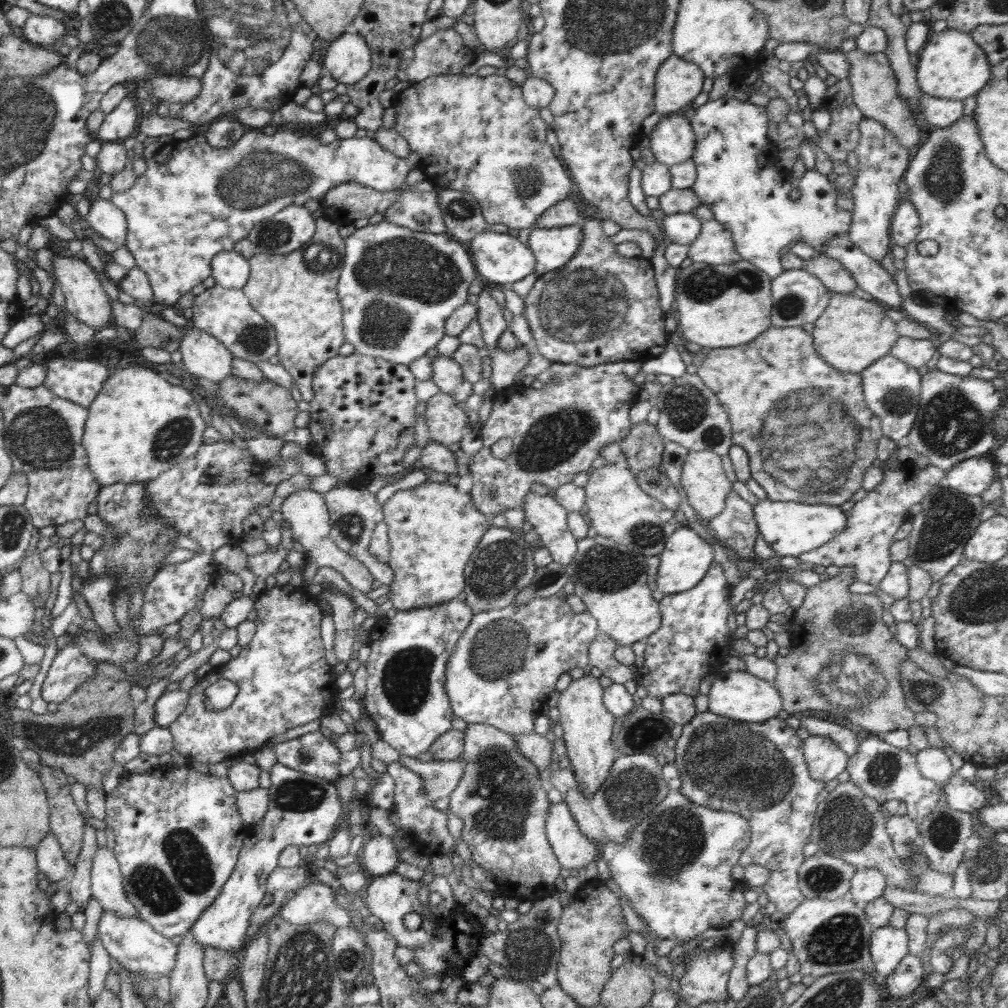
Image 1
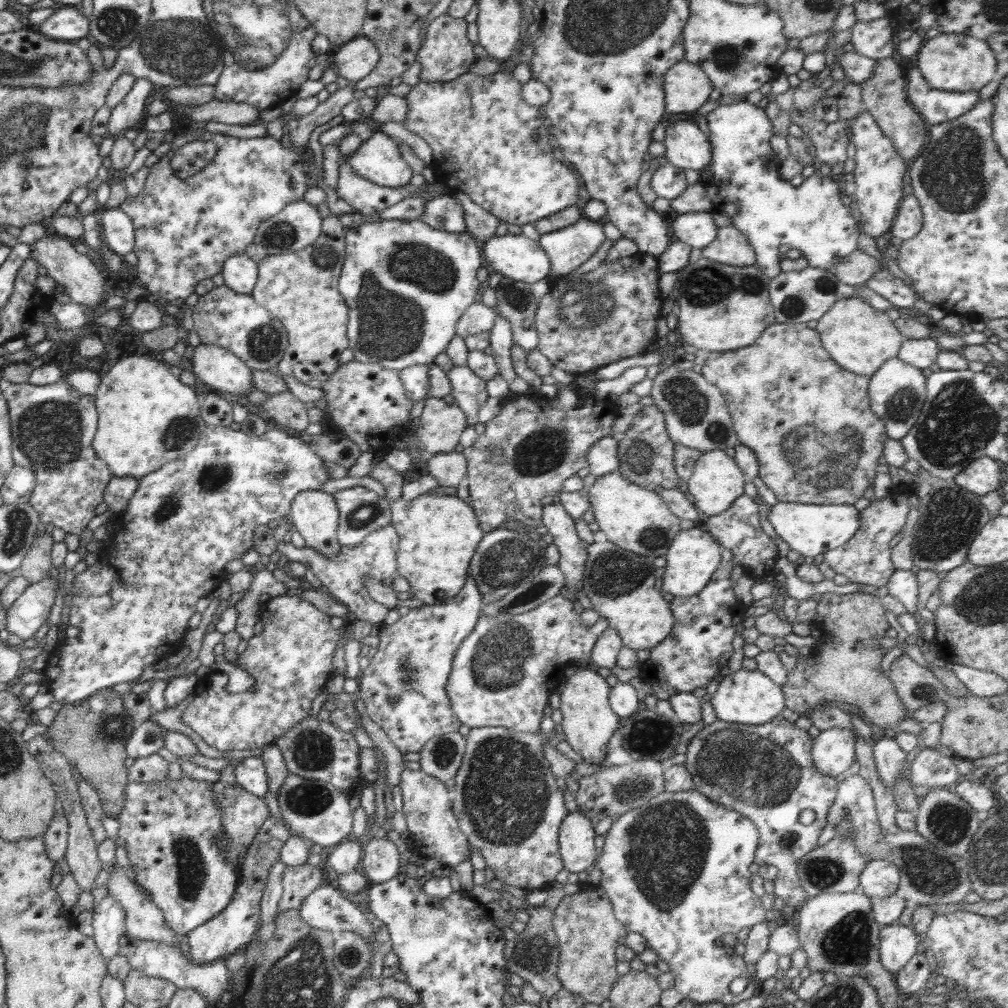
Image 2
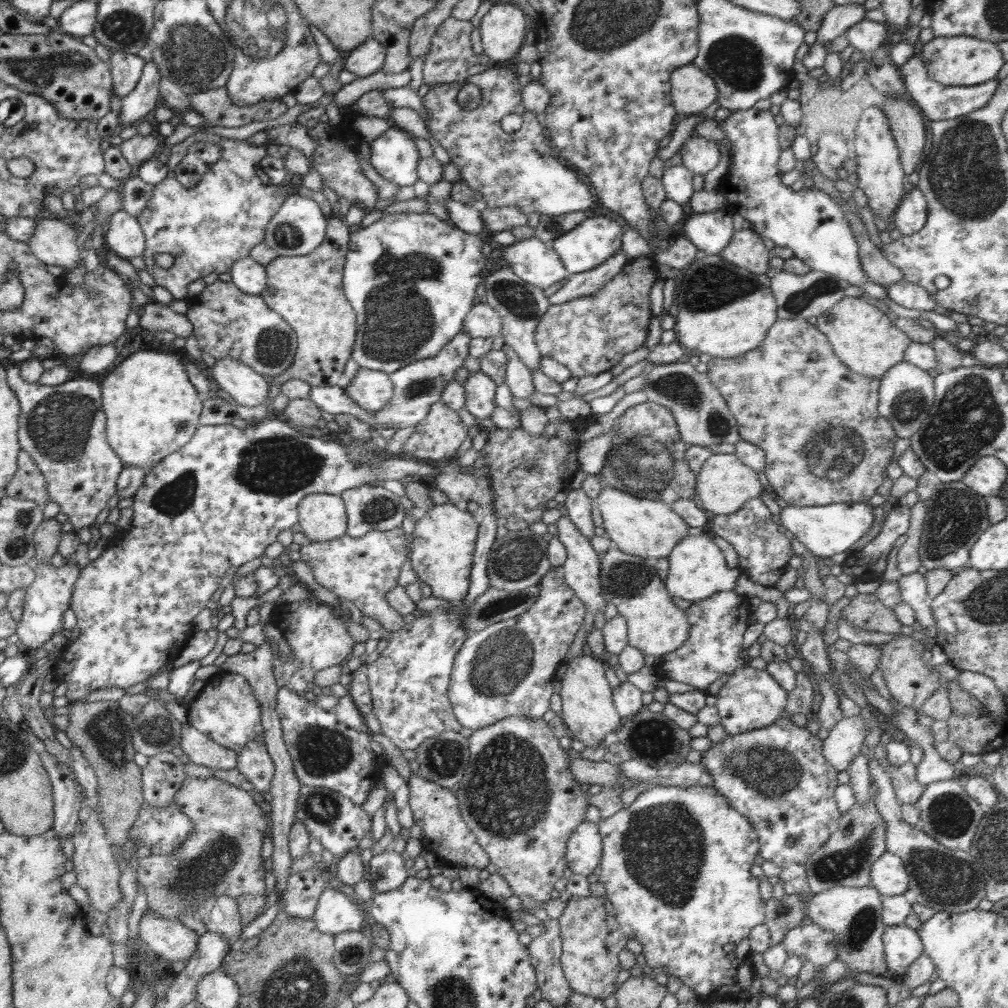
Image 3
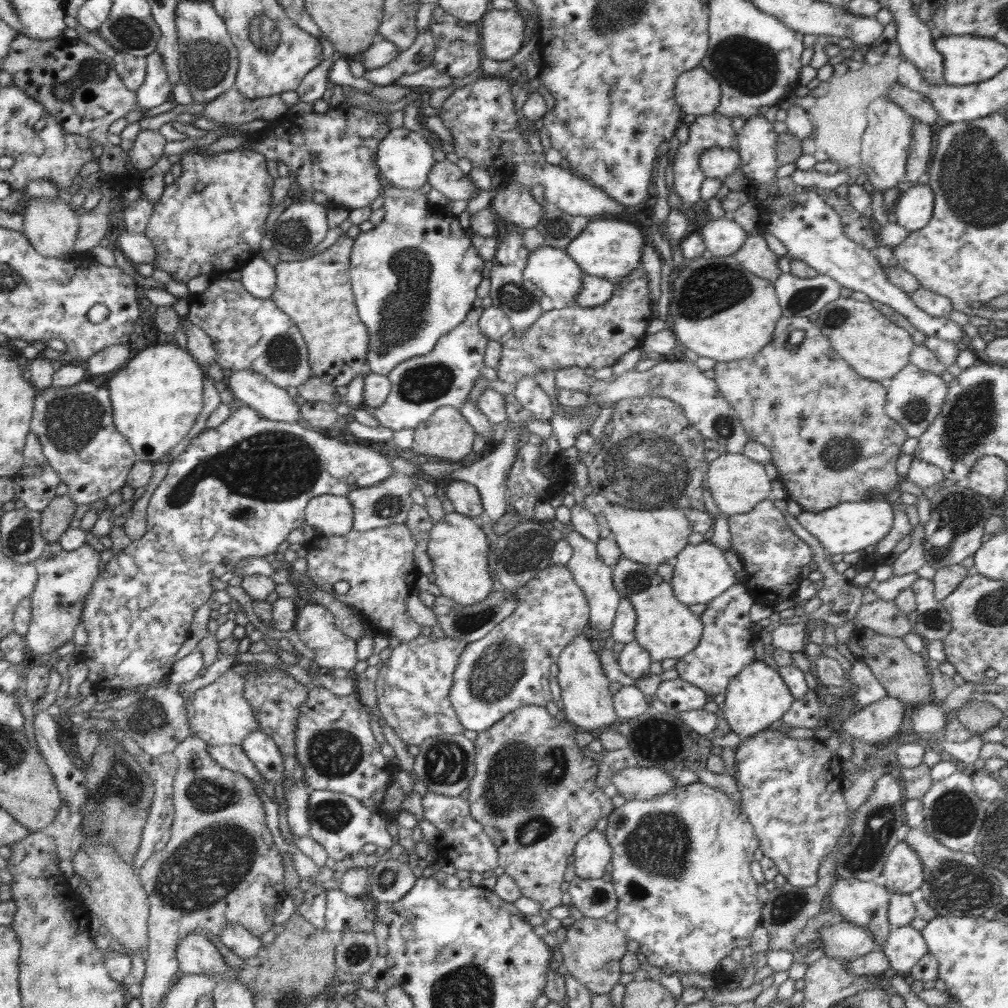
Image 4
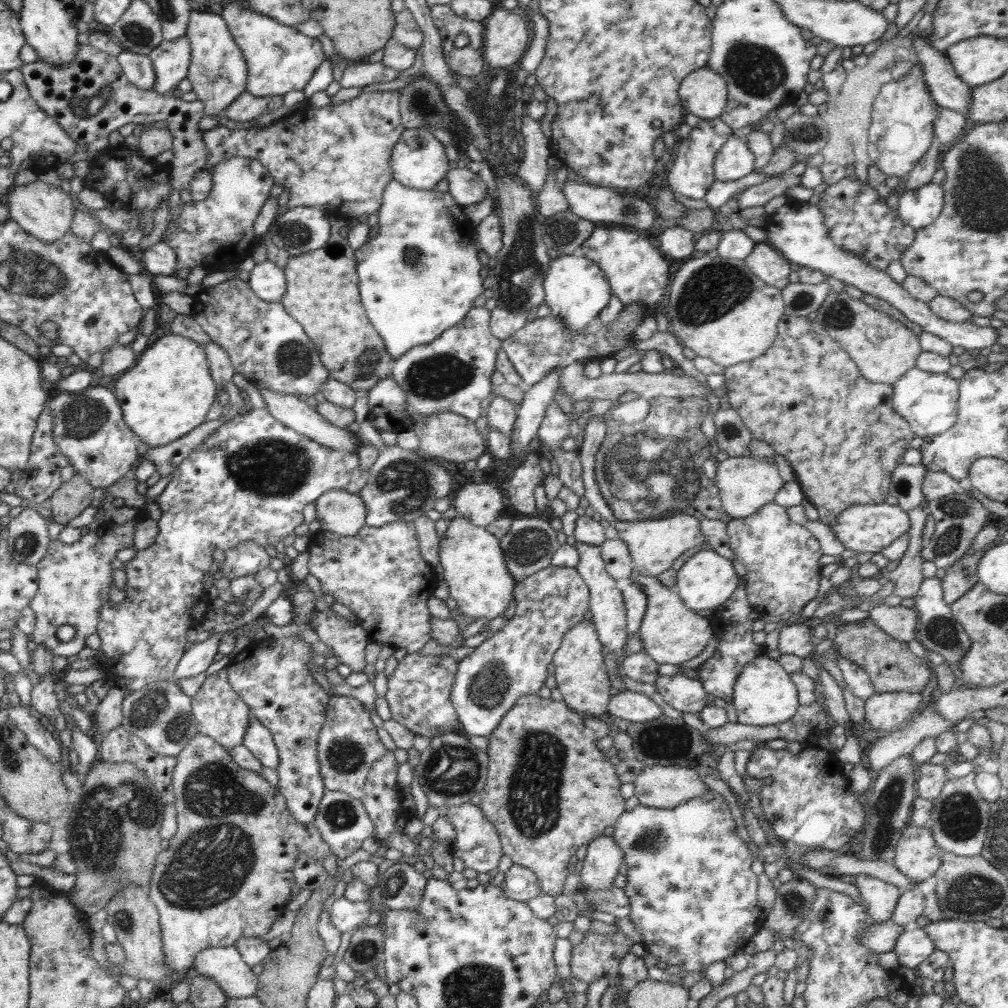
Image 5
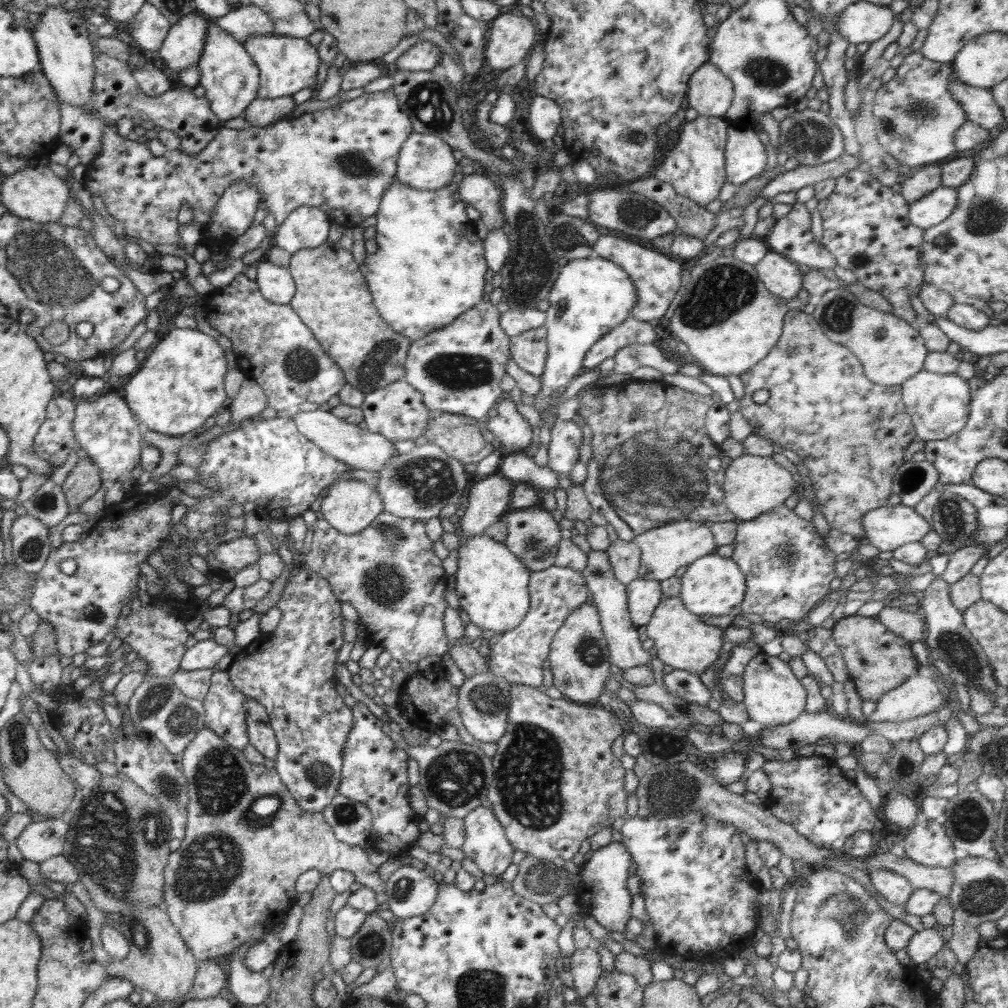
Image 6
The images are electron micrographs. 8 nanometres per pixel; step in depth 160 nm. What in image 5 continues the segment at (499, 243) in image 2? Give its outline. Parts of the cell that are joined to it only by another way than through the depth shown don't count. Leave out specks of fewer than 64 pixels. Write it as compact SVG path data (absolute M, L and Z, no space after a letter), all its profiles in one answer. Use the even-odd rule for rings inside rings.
M579 253L561 254L552 259L543 276L542 286L545 290L544 305L551 308L551 315L558 318L558 322L566 324L569 331L573 333L585 329L592 324L592 321L598 319L598 314L610 304L609 300L613 295L611 284L608 284L606 275L600 266Z

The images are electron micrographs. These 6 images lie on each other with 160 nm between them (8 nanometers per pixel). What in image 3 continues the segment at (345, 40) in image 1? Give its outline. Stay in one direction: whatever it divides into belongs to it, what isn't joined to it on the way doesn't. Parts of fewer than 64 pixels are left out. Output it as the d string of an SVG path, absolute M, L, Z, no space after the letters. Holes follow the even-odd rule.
M368 38L351 50L343 68L358 78L370 76L381 70L385 56L386 49L376 39Z

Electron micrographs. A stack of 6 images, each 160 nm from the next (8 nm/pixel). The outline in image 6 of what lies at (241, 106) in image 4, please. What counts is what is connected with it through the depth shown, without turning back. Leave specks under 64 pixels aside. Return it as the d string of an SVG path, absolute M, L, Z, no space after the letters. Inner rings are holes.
M256 97L246 107L243 118L255 127L269 127L278 122L280 118L290 114L296 107L292 97L278 97L263 99Z

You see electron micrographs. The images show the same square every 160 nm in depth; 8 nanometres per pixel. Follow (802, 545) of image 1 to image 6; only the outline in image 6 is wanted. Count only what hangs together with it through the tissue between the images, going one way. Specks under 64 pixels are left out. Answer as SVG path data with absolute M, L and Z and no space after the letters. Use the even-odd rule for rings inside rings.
M886 504L865 512L861 520L865 538L879 552L893 551L908 543L917 543L931 530L930 521L922 518L914 507Z

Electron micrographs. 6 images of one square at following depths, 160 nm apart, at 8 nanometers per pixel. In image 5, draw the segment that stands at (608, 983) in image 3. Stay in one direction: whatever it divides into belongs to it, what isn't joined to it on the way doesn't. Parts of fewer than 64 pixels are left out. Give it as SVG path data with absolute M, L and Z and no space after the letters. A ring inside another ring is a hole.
M622 931L616 934L588 932L584 941L571 950L571 972L575 981L588 984L607 977L612 982L619 976L620 959L631 951L633 942Z

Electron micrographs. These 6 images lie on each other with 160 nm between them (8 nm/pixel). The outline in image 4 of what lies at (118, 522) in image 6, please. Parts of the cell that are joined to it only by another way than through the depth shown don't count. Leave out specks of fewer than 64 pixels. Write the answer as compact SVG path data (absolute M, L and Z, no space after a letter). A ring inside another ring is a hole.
M85 542L76 550L60 550L53 554L44 550L33 565L38 573L34 590L30 596L31 621L25 634L25 646L30 656L40 656L60 649L72 640L74 628L81 622L85 598L99 573L101 564L99 551Z

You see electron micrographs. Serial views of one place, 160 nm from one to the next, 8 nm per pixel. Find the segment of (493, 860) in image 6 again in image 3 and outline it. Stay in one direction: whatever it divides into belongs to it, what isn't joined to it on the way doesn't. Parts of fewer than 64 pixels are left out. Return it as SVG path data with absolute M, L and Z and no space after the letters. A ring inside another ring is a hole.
M419 774L411 776L407 786L409 787L409 802L413 812L414 824L422 829L421 846L433 852L438 858L444 860L449 867L467 867L484 869L490 864L486 851L478 844L476 835L467 828L462 820L458 807L458 800L448 788L423 779Z

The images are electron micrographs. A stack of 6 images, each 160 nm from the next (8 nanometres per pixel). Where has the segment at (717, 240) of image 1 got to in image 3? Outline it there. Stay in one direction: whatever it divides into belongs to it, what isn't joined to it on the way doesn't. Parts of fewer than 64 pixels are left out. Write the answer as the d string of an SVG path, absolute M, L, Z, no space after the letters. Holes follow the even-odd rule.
M751 228L734 232L734 238L728 242L728 246L718 256L731 264L745 268L754 274L771 274L770 270L770 248L766 248L760 236L754 233Z

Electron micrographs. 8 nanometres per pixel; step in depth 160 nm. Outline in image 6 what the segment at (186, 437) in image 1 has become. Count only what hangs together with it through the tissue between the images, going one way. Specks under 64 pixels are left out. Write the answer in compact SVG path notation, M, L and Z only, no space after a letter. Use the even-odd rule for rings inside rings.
M176 327L168 332L124 386L124 400L135 418L154 432L176 437L203 426L228 403L223 350L212 337L196 329Z

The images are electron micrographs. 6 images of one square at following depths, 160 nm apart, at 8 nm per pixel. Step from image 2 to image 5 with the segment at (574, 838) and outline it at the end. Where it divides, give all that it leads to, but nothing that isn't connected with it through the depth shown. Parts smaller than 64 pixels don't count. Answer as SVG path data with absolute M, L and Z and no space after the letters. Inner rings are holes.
M600 835L588 843L587 854L580 872L581 883L593 891L614 888L618 868L622 866L624 853L611 836Z

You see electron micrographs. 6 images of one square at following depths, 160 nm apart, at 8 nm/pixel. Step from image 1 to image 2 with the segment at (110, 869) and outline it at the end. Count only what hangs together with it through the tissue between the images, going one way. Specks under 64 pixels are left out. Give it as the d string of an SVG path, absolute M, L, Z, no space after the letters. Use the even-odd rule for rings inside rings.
M111 871L107 878L109 894L111 894L115 898L115 901L124 909L126 934L128 936L180 948L179 941L182 940L184 936L176 935L174 930L168 927L164 920L163 912L151 900L148 900L144 893L140 893L140 891L136 889L136 885L132 883L130 877L126 875L121 876L118 871Z

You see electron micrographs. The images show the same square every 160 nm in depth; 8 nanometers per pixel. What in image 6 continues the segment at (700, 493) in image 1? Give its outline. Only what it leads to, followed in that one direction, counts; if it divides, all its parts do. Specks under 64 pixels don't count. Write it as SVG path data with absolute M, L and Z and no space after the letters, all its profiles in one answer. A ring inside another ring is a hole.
M745 453L729 462L724 471L723 490L726 506L740 520L752 520L762 513L784 504L786 498L795 493L795 483L790 471L778 465L772 458Z

